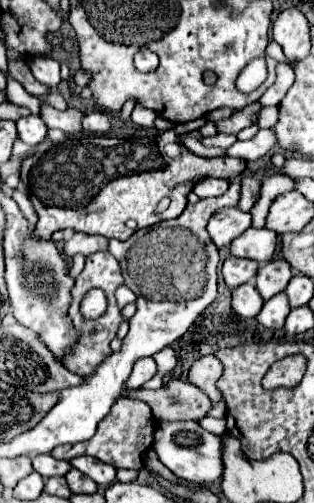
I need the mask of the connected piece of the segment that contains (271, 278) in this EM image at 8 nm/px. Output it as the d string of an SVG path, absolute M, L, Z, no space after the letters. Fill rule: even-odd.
M272 260L270 264L260 266L256 288L264 300L270 300L272 296L286 290L290 278L292 278L290 264L286 260Z

